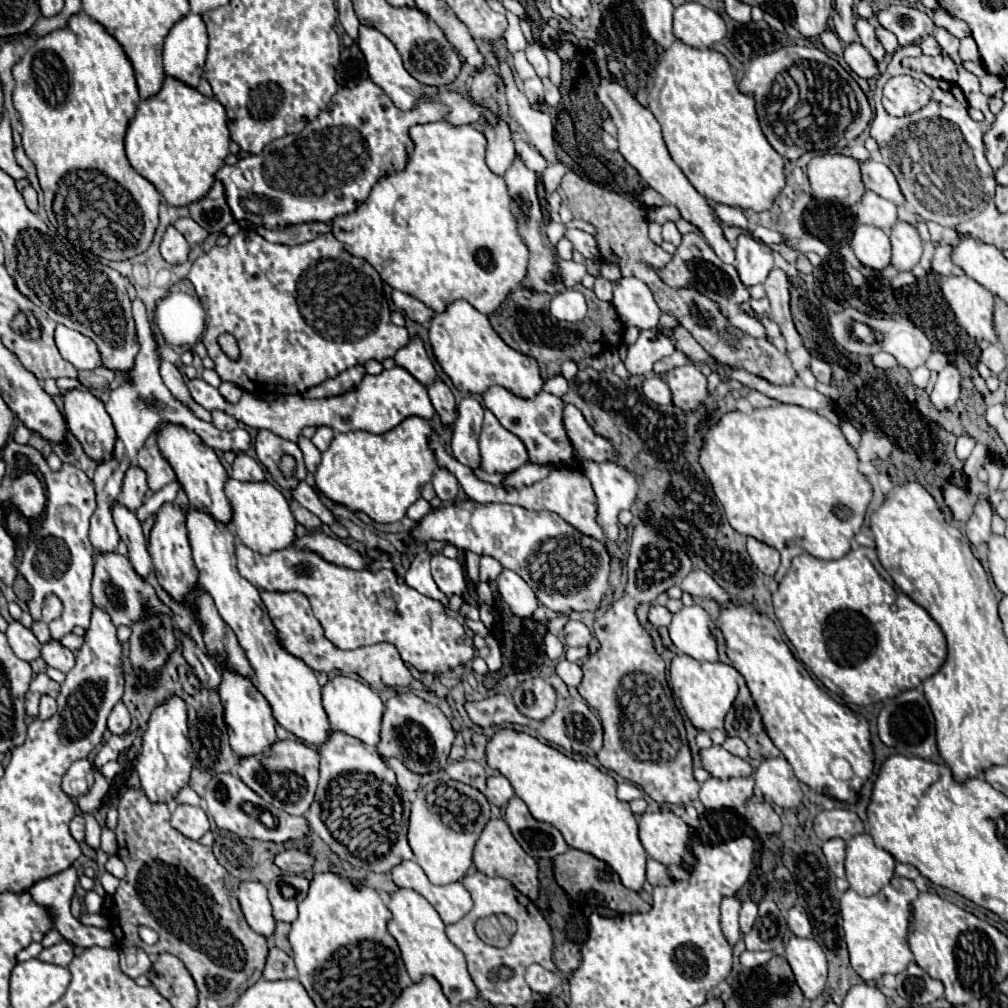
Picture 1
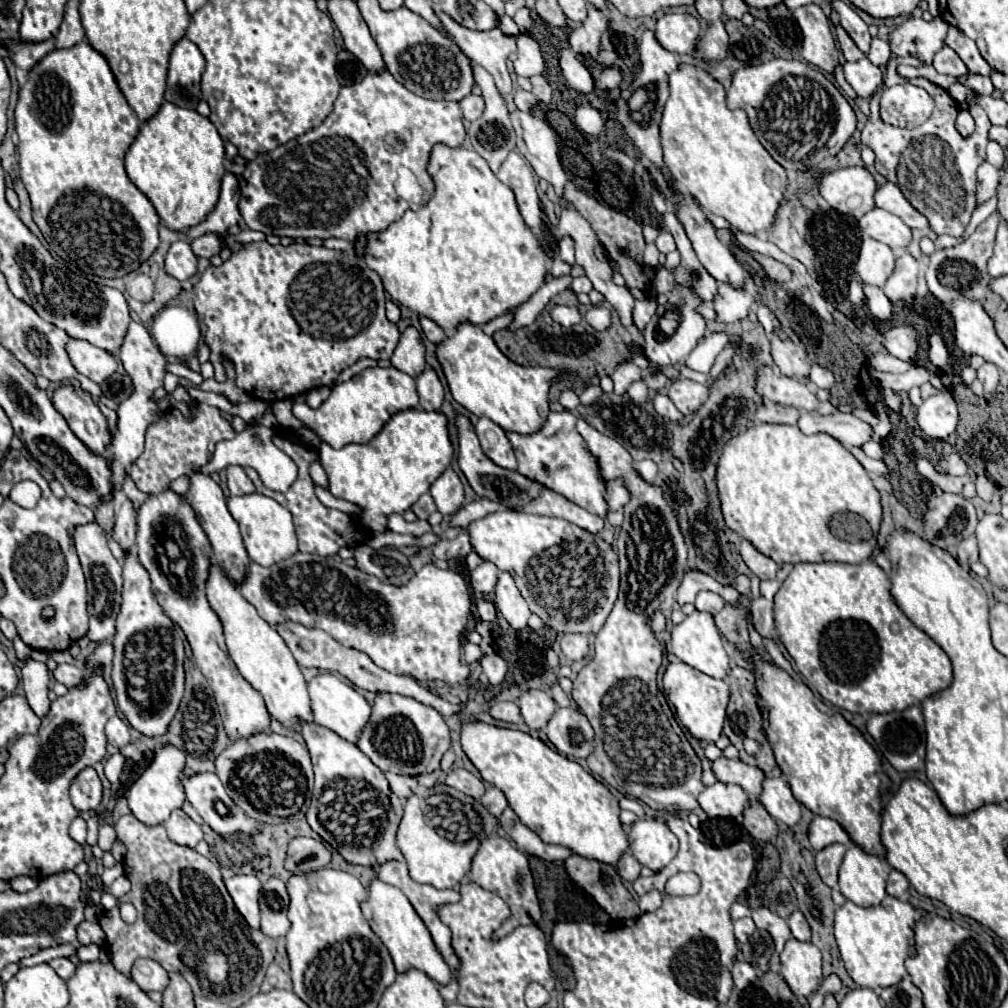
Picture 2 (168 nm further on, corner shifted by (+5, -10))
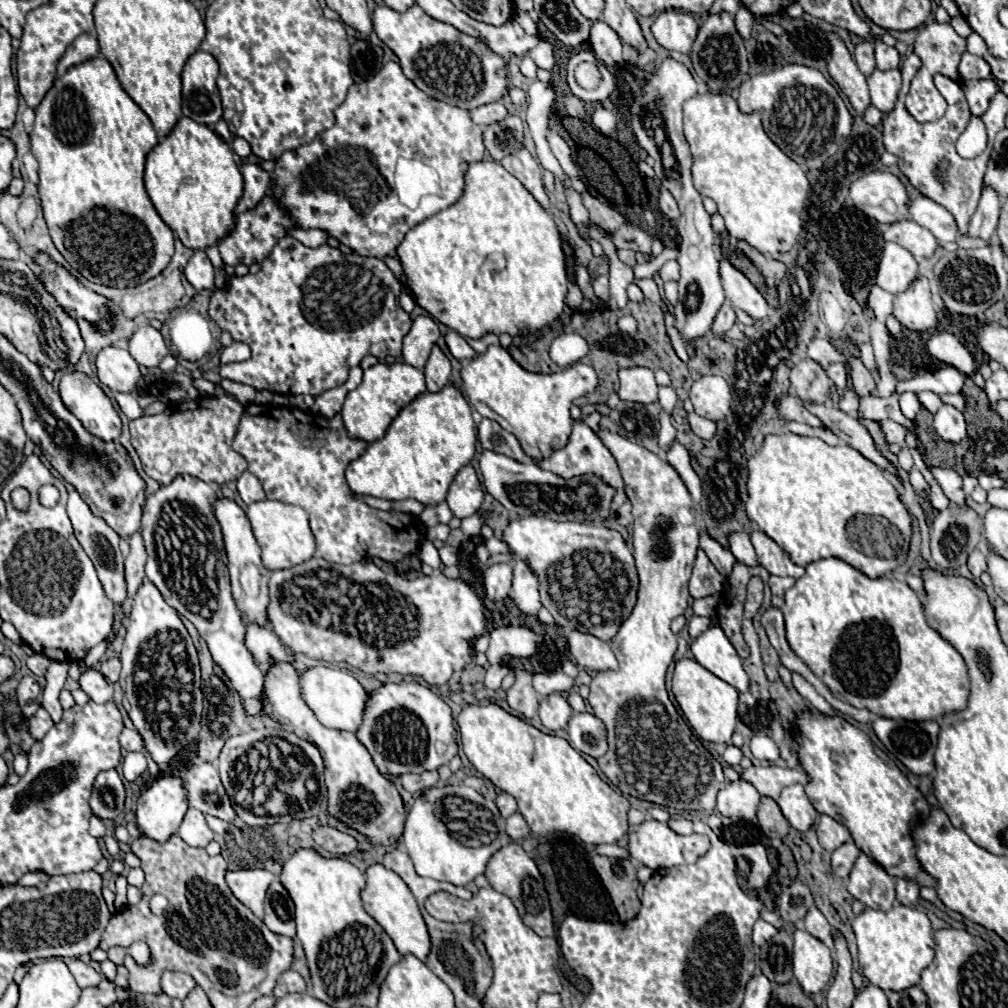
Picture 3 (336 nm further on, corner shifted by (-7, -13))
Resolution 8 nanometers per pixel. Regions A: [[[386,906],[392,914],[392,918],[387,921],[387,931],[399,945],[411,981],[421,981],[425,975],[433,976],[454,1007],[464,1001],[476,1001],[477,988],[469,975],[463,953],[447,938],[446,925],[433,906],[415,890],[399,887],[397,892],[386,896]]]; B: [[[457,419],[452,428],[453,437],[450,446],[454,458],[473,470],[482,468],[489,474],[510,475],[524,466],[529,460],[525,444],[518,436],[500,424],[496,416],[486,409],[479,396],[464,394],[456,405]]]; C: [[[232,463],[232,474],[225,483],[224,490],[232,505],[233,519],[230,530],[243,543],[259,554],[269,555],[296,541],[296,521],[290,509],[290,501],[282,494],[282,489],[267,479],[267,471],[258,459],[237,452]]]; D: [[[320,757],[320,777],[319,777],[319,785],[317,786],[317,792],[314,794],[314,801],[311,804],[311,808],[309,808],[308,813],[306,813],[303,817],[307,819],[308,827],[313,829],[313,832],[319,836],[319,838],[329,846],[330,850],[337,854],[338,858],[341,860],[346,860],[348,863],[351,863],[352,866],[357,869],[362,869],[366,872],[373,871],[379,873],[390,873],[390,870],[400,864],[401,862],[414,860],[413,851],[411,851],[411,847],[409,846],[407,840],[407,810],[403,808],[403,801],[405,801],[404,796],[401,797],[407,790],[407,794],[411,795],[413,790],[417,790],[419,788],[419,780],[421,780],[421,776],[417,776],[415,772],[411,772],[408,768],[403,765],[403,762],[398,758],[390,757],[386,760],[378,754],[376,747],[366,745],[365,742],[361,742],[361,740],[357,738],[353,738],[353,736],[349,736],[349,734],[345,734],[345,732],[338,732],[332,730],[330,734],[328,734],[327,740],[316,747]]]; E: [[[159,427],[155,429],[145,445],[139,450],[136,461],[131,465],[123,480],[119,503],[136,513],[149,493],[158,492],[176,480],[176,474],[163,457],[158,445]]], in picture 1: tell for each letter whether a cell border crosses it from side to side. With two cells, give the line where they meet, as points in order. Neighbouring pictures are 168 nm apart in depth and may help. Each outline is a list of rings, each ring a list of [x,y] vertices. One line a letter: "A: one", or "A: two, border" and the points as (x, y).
A: one
B: two, border (485, 408), (483, 410), (481, 429), (477, 438), (481, 467)
C: two, border (230, 478), (241, 481), (267, 479)
D: two, border (385, 760), (385, 763), (394, 773), (401, 792)
E: two, border (135, 462), (146, 475), (146, 484), (149, 492)

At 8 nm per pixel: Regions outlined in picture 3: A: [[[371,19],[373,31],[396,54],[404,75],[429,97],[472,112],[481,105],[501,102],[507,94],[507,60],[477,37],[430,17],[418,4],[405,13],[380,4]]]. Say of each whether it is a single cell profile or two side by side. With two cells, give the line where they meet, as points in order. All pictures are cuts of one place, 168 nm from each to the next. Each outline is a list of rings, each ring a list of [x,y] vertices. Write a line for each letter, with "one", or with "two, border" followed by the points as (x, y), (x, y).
A: one

